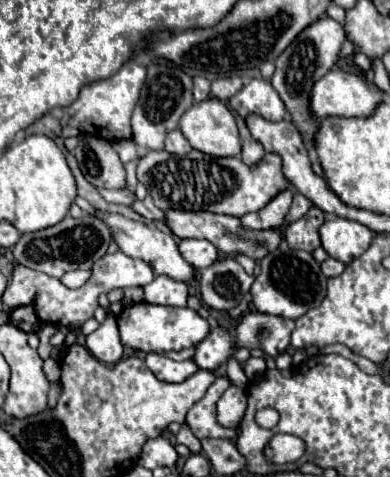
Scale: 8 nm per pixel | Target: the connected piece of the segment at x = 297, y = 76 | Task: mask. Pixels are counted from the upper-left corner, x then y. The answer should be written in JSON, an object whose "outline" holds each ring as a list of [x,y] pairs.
{"outline":[[[325,16],[325,18],[317,20],[315,24],[311,24],[309,28],[305,28],[289,44],[289,48],[285,48],[285,52],[275,60],[275,72],[271,76],[271,84],[279,92],[281,100],[285,102],[285,108],[291,114],[291,122],[295,124],[295,128],[299,128],[301,136],[307,138],[311,144],[315,144],[319,120],[315,118],[315,114],[309,108],[309,94],[311,94],[313,84],[339,62],[339,52],[341,52],[345,38],[347,36],[345,36],[343,26],[339,22],[335,22],[333,18]]]}

